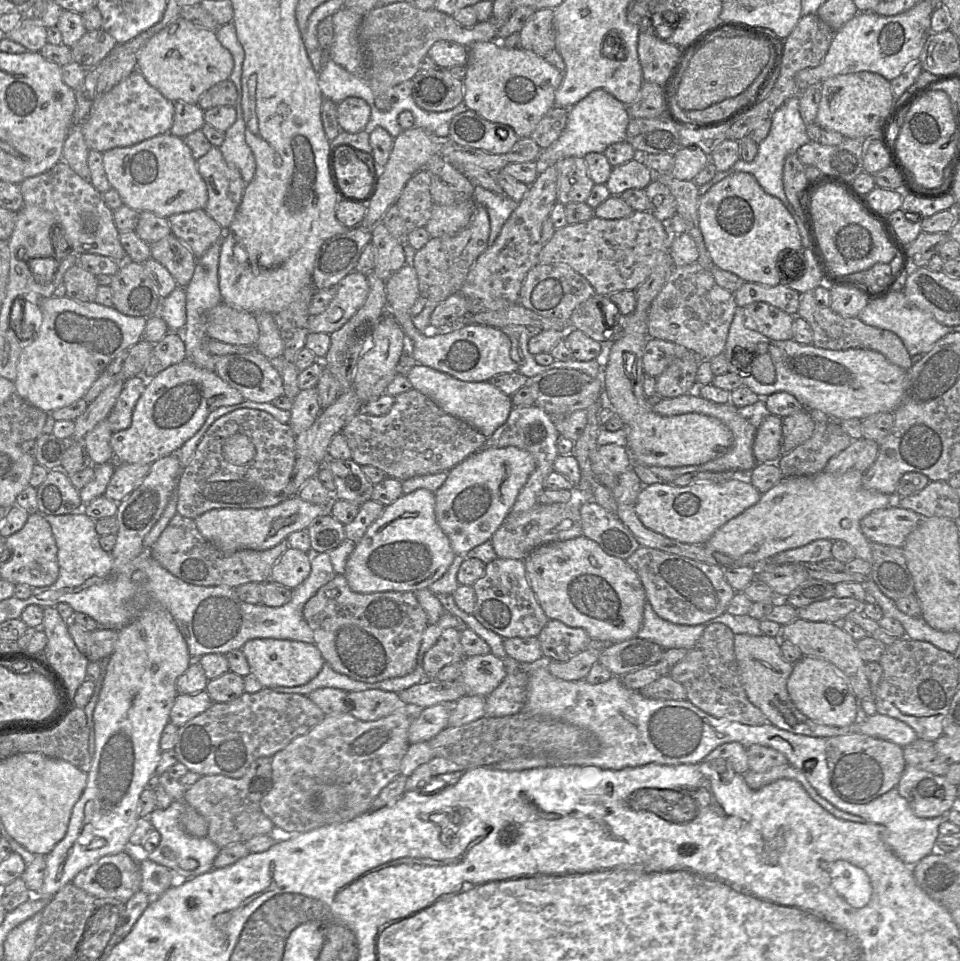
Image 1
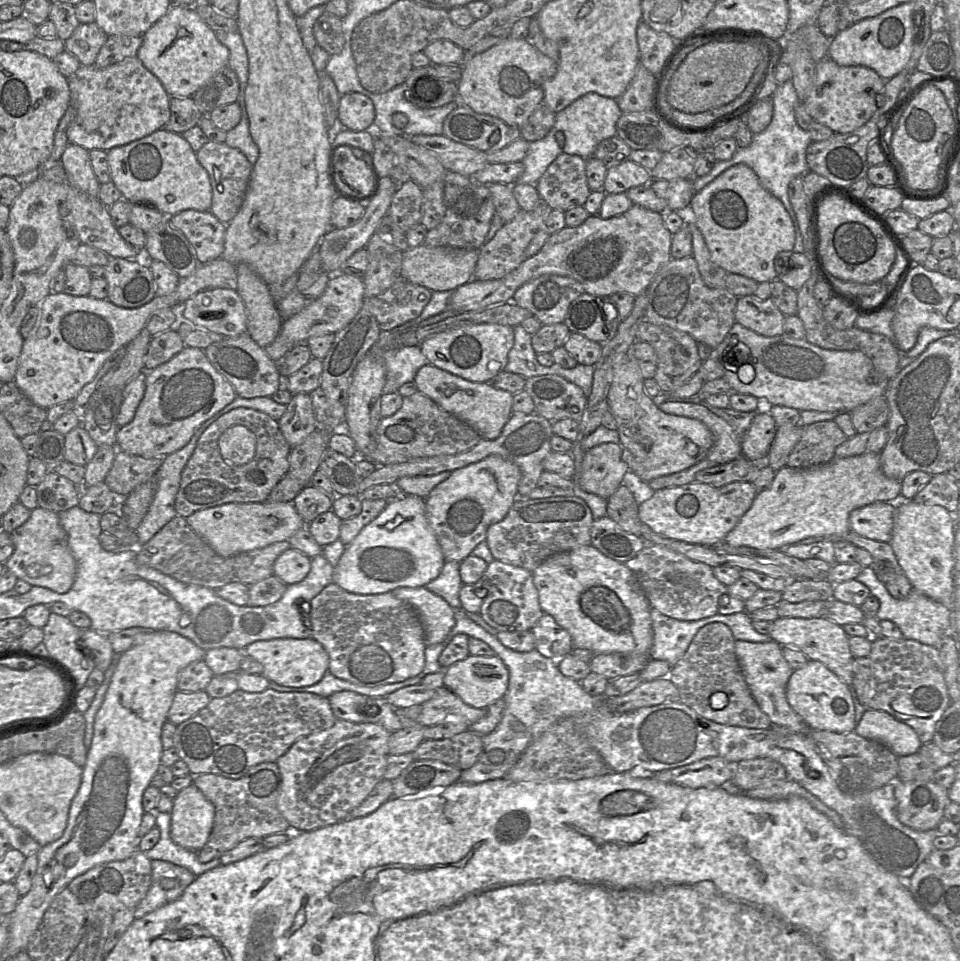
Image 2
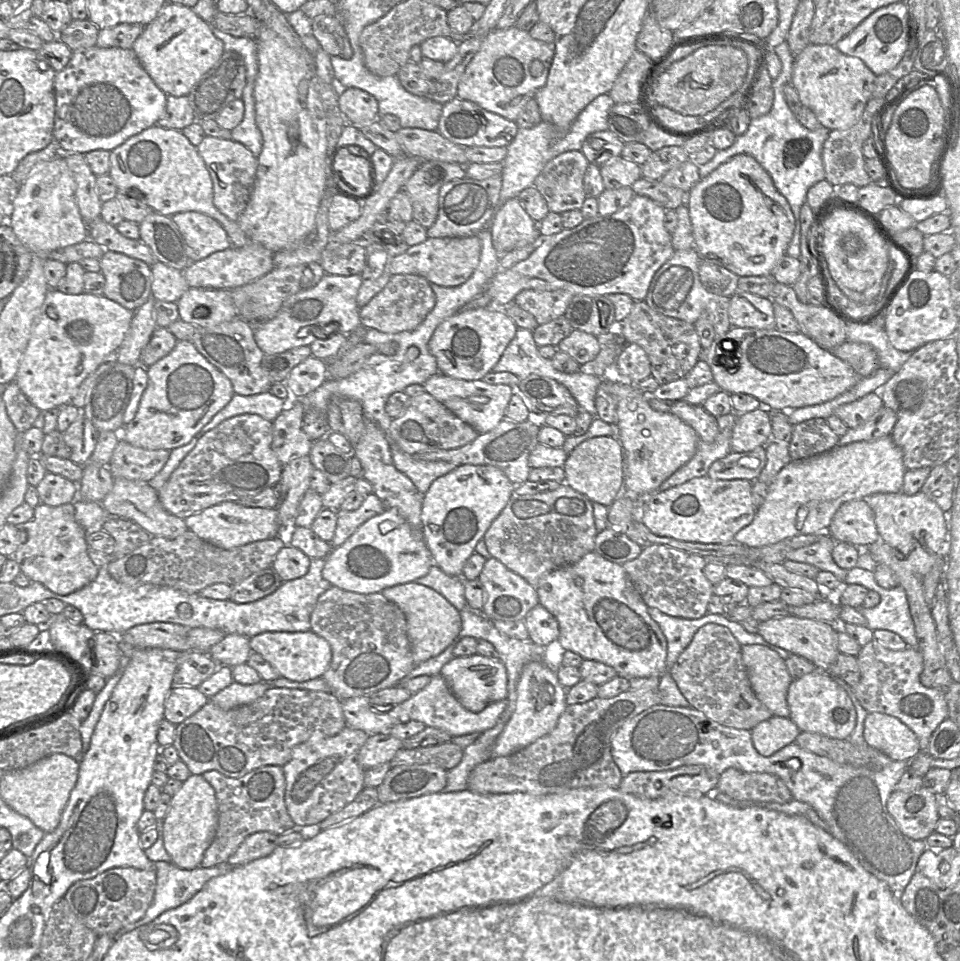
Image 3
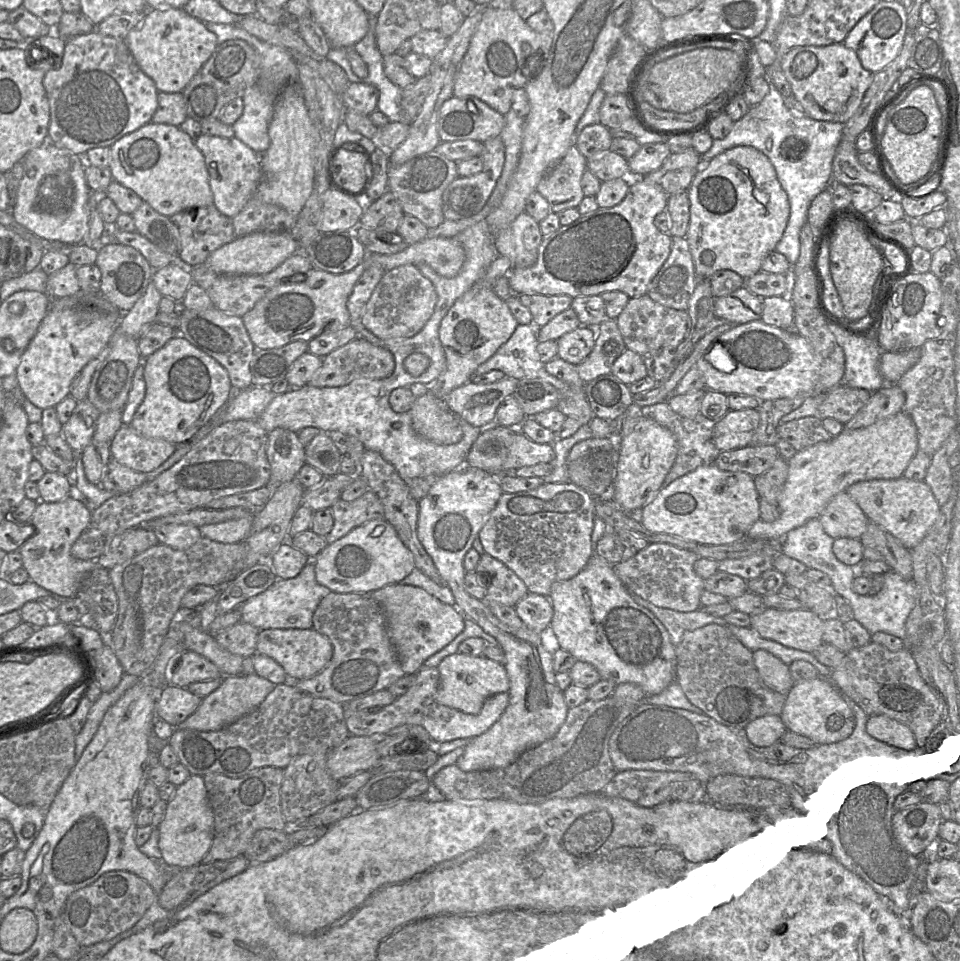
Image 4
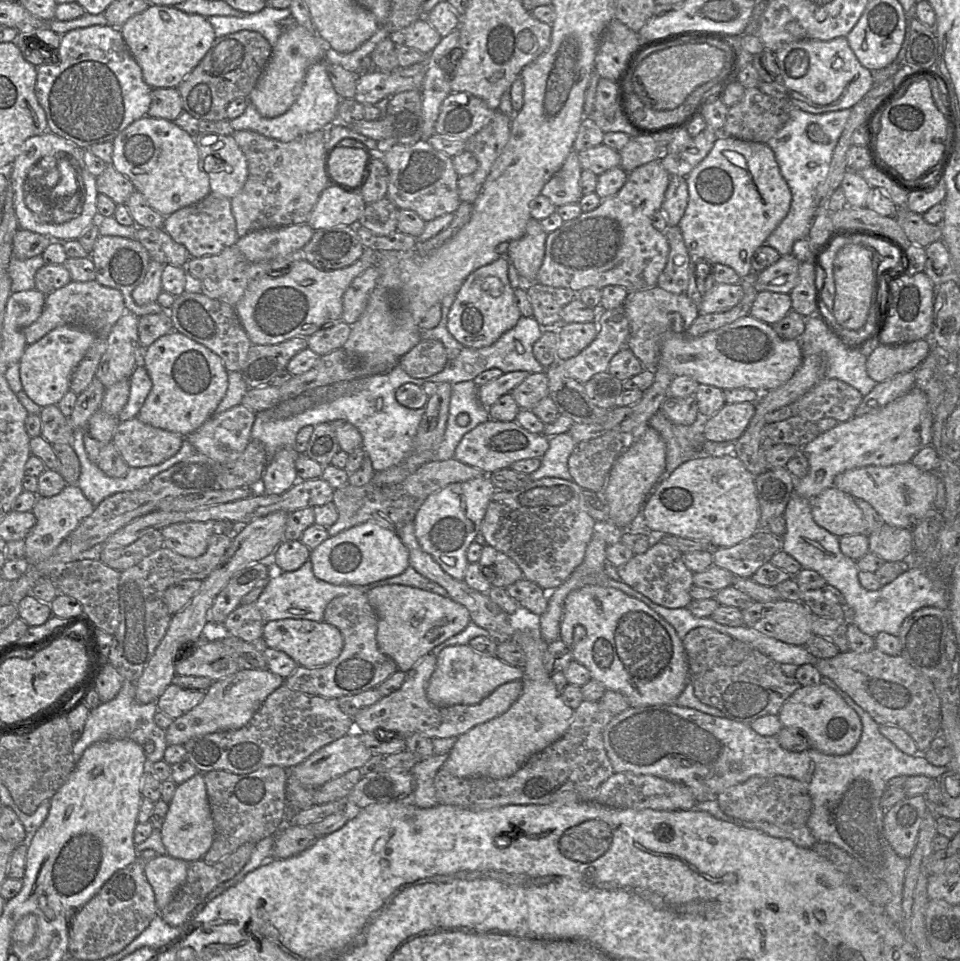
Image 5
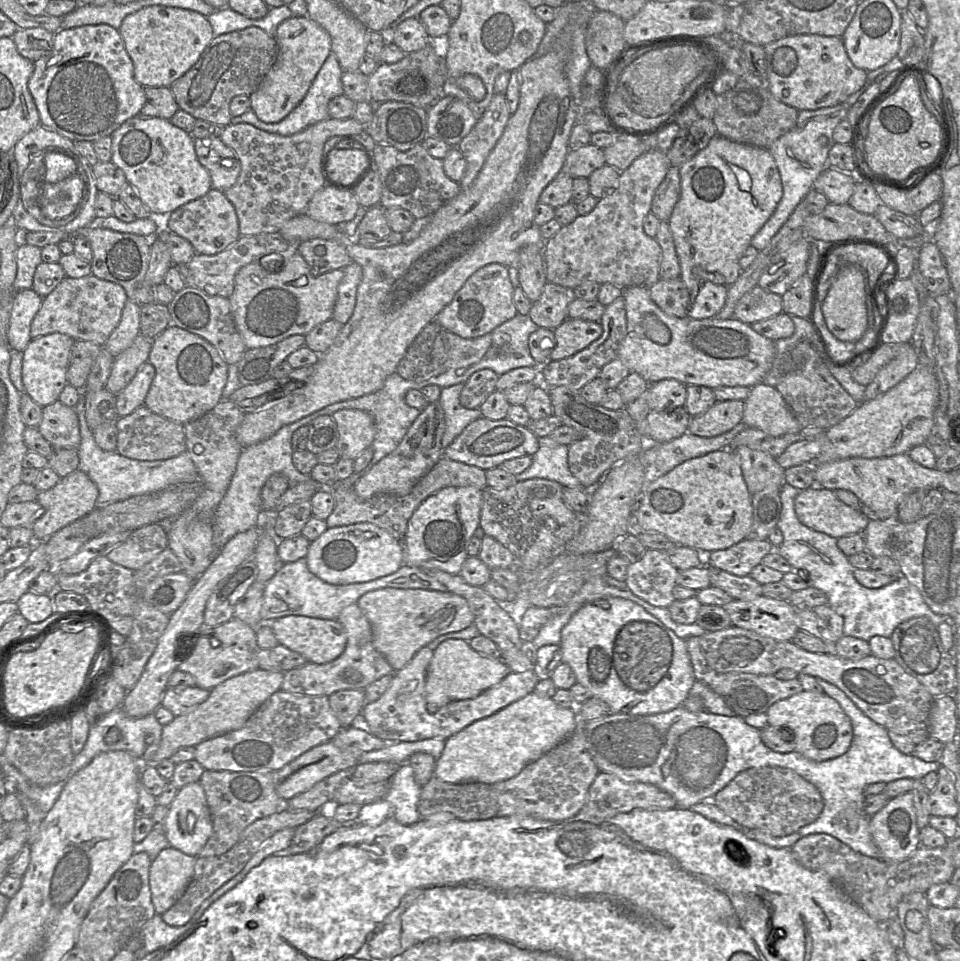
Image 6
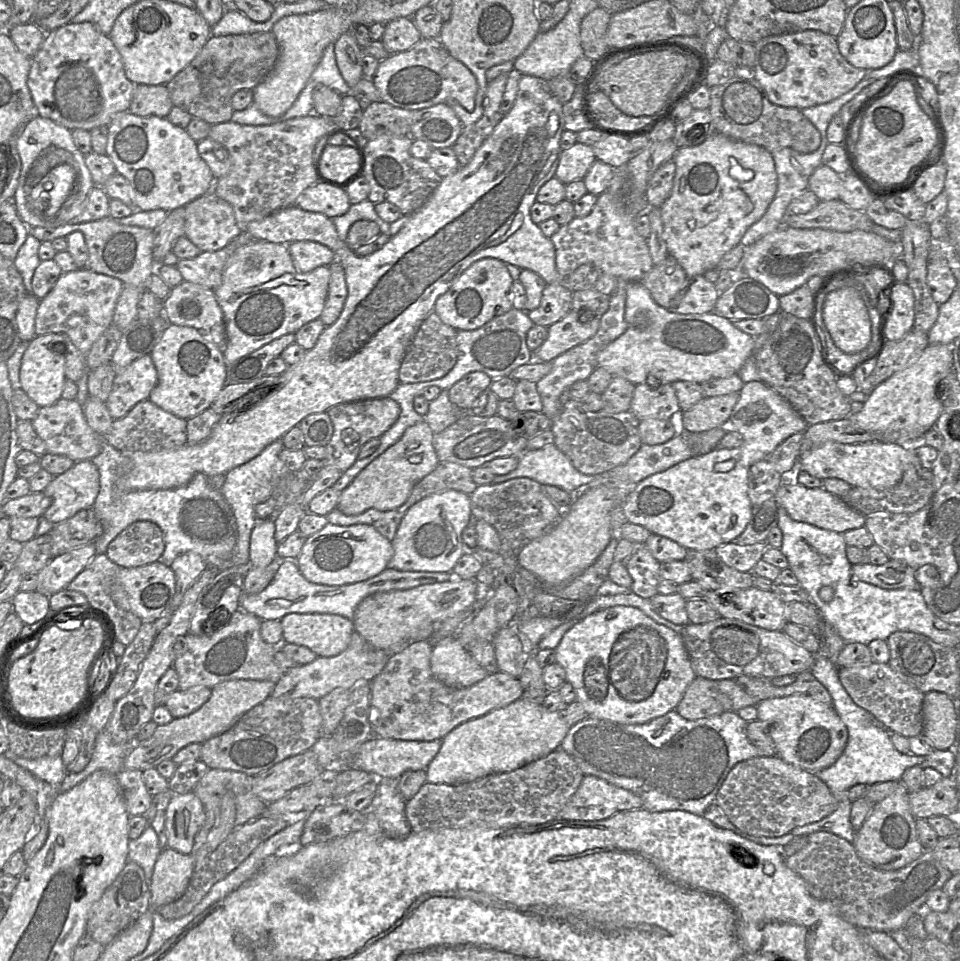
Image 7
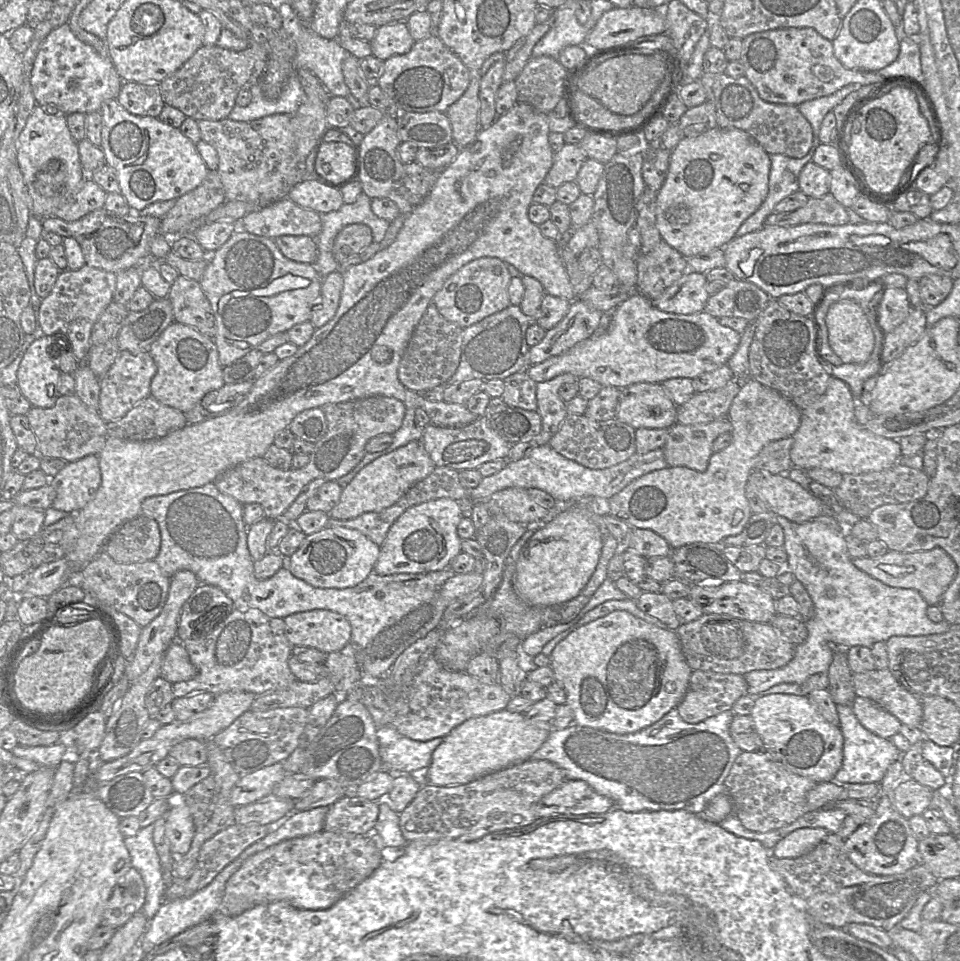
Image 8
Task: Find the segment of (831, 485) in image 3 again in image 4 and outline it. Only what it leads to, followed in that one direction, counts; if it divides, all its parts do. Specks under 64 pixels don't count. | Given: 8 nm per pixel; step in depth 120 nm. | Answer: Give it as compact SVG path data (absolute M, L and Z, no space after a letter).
M905 412L882 419L868 427L845 429L828 441L818 442L805 449L797 451L788 461L788 476L783 490L779 495L777 507L779 517L773 522L757 520L747 531L749 539L781 541L787 532L802 526L808 520L818 518L828 502L839 492L859 481L873 479L898 479L918 451L918 433L912 418Z

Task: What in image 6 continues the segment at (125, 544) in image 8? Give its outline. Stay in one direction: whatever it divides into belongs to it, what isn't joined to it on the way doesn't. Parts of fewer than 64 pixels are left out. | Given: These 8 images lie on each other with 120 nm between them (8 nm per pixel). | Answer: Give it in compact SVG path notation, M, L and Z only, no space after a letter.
M149 524L130 532L128 538L109 551L106 557L127 569L136 571L168 547L165 528Z

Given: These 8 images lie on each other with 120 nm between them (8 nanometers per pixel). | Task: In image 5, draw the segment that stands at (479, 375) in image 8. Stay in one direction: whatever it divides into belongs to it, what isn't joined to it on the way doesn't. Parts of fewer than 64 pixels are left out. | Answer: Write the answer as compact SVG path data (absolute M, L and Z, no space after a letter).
M522 316L516 325L505 332L496 342L482 348L470 348L458 342L445 328L446 344L449 347L449 357L445 373L434 377L434 382L456 384L463 381L473 381L480 373L491 368L498 368L504 373L526 371L530 374L545 372L545 368L533 355L533 345L542 336L543 328L534 318Z

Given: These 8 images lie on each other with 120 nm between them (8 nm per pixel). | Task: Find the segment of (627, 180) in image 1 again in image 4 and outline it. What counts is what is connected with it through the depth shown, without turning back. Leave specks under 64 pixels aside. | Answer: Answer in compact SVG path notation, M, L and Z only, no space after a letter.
M611 151L598 152L587 159L587 169L590 170L601 182L616 178L632 180L628 160Z

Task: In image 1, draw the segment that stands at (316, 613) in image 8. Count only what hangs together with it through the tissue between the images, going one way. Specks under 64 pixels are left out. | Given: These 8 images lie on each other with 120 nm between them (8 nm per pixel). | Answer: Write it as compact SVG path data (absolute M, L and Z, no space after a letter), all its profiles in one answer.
M261 638L247 641L242 652L252 674L264 688L296 687L314 679L321 671L325 661L315 644L301 641Z

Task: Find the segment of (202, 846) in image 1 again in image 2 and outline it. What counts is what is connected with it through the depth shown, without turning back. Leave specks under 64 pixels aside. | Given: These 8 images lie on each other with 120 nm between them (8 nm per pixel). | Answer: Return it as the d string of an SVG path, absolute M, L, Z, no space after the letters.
M155 811L155 818L155 827L158 827L160 830L160 839L153 848L148 851L142 851L148 859L171 862L186 868L196 876L221 864L218 858L201 863L198 860L198 852L185 849L175 844L170 837L170 813Z

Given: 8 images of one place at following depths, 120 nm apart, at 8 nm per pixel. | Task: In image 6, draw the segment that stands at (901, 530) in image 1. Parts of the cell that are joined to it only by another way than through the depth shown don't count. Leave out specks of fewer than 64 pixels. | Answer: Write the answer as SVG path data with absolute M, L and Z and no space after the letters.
M817 484L799 491L794 509L802 524L836 539L863 533L872 517L842 502L833 490Z

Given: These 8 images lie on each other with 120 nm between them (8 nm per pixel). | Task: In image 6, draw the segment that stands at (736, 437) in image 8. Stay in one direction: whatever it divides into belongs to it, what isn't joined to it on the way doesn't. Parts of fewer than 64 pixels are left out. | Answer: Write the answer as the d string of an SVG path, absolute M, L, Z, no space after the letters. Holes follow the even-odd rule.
M767 381L750 388L749 395L744 400L742 422L748 428L760 429L774 437L802 430L780 392ZM721 449L687 460L667 474L647 482L634 513L634 526L639 530L659 532L676 545L710 553L729 548L746 539L752 519L752 494L745 483L738 456L732 449Z

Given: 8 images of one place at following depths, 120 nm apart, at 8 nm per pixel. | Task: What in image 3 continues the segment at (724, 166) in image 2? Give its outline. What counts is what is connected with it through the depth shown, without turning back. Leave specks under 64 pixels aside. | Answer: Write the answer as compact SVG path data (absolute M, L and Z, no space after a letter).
M783 42L773 49L781 61L781 72L773 79L771 88L774 101L771 110L758 118L750 120L747 131L736 136L732 146L725 150L717 150L715 156L706 164L699 166L700 179L706 178L721 164L738 154L752 156L770 175L774 186L788 201L795 220L795 229L792 240L786 250L786 255L800 258L800 209L806 203L808 190L816 183L825 179L825 170L822 161L822 149L830 130L822 126L815 131L804 127L789 108L784 88L791 83L794 55L787 42Z

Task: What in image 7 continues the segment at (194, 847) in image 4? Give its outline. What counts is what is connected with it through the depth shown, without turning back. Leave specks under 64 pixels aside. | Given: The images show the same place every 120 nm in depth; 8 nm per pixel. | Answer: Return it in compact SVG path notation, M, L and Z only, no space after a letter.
M193 791L173 795L165 810L167 847L190 855L195 836L205 823L205 811Z

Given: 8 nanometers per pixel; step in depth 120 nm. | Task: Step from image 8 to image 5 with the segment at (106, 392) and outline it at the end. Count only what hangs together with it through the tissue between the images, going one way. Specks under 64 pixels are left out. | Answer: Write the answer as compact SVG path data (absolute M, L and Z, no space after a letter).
M139 363L130 377L129 398L118 420L122 422L137 417L151 389L152 380L145 366Z

